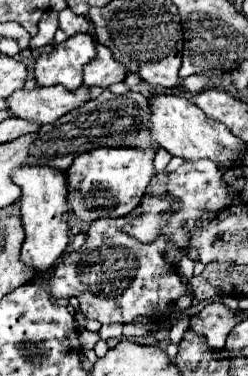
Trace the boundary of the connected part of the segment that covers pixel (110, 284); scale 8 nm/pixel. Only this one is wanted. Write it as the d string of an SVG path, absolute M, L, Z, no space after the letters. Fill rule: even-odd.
M136 206L128 216L98 218L92 222L84 246L64 254L56 262L50 276L50 294L54 298L76 296L82 314L102 324L126 324L138 316L150 316L154 320L168 316L168 304L184 294L184 286L174 266L164 258L166 240L162 236L150 244L142 244L124 232L126 222L132 222L140 212L142 206Z

